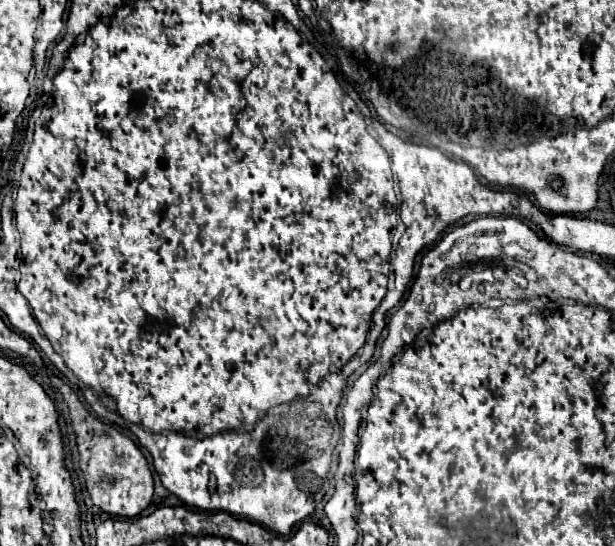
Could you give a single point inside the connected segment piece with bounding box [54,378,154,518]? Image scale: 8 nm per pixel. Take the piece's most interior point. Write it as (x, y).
(118, 478)

